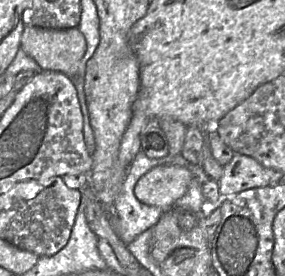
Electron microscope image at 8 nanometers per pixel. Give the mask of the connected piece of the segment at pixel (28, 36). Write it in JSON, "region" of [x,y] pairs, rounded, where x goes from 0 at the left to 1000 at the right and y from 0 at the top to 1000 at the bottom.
{"region":[[[88,94],[70,178],[116,210],[154,257],[263,275],[305,174],[274,101],[225,109]]]}

